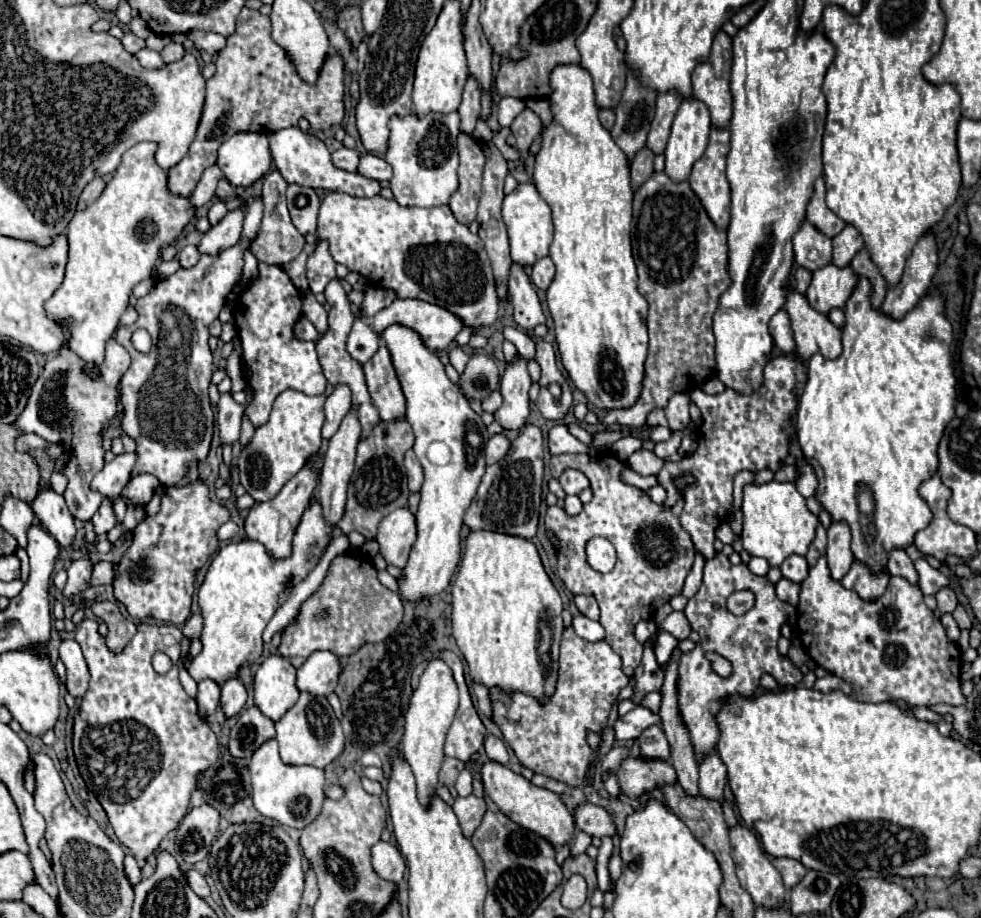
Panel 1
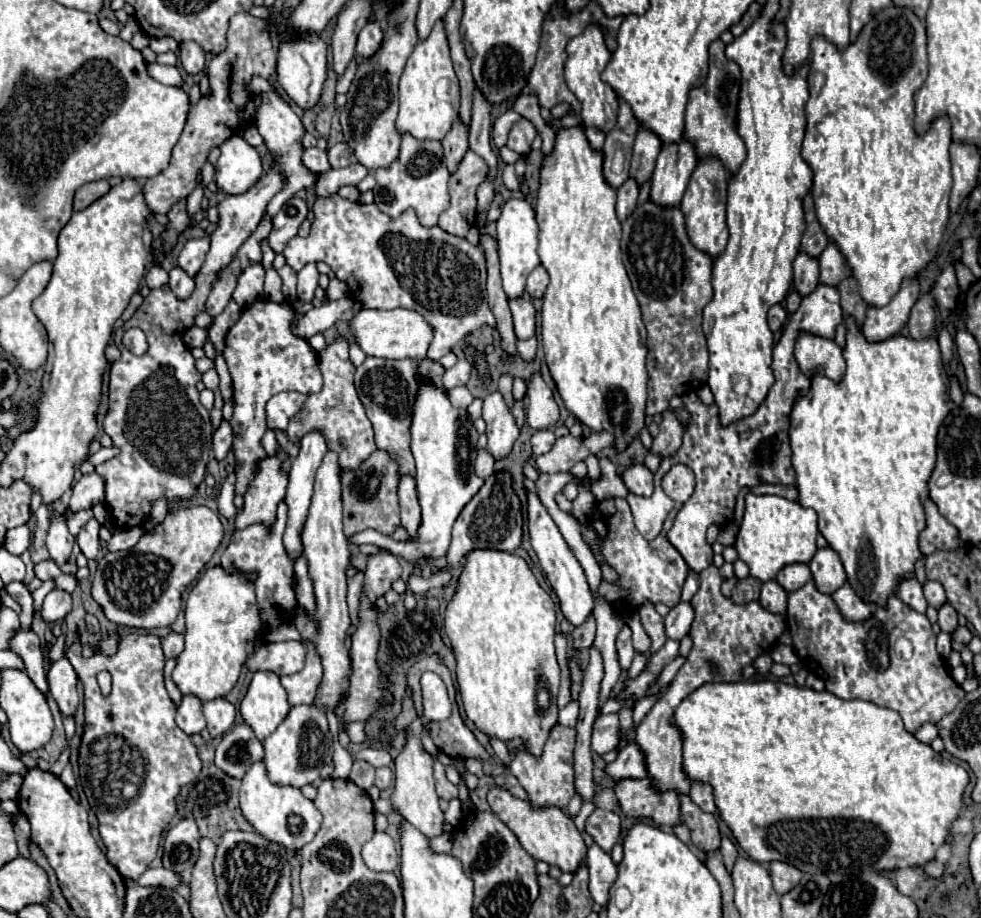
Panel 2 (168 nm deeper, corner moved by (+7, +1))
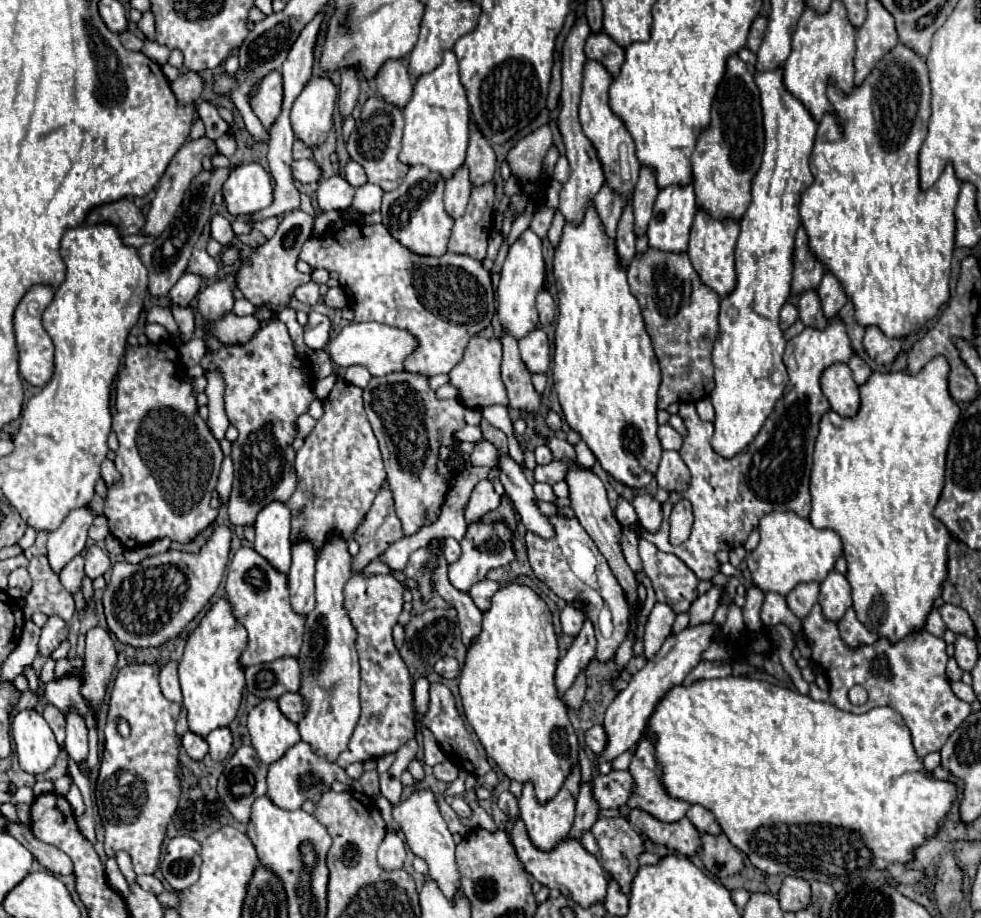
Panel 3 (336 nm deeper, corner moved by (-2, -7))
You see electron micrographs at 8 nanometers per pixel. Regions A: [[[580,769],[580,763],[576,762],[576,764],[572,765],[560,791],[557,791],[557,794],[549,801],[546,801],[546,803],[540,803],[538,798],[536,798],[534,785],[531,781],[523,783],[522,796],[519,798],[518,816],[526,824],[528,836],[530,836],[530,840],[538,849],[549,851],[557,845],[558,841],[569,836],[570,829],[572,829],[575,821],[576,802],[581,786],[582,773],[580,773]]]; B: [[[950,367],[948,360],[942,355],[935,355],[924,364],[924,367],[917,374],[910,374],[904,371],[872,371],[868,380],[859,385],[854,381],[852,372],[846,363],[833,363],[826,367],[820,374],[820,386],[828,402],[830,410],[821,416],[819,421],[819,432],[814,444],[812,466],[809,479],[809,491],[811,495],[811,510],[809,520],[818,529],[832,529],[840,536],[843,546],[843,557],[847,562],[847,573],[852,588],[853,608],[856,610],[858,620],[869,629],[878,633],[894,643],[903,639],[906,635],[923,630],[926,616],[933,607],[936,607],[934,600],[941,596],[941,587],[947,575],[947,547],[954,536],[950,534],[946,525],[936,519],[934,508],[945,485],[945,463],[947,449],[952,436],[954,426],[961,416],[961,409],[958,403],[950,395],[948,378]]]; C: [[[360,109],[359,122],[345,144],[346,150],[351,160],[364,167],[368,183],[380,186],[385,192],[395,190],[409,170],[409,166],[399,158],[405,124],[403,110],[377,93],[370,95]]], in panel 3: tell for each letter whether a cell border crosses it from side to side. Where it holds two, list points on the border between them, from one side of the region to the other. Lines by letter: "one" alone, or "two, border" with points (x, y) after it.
A: one
B: two, border (859, 385), (860, 401), (854, 414), (844, 416), (830, 408)
C: one

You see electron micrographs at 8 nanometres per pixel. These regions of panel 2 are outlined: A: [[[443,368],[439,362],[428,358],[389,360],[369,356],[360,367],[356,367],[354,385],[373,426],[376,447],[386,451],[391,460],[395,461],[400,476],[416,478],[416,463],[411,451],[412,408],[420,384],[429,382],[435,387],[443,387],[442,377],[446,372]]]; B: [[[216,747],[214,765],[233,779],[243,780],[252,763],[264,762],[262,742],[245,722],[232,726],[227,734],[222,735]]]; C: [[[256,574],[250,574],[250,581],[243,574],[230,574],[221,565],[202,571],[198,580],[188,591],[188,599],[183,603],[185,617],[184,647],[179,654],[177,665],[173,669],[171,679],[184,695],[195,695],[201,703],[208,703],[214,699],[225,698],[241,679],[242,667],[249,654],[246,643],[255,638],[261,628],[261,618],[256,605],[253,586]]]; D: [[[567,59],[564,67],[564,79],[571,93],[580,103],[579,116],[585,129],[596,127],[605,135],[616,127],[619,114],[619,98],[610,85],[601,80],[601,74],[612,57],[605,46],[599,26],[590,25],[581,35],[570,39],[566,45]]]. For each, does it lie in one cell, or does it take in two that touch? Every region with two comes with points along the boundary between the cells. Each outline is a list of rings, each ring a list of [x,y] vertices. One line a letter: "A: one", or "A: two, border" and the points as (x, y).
A: one
B: one
C: one
D: one

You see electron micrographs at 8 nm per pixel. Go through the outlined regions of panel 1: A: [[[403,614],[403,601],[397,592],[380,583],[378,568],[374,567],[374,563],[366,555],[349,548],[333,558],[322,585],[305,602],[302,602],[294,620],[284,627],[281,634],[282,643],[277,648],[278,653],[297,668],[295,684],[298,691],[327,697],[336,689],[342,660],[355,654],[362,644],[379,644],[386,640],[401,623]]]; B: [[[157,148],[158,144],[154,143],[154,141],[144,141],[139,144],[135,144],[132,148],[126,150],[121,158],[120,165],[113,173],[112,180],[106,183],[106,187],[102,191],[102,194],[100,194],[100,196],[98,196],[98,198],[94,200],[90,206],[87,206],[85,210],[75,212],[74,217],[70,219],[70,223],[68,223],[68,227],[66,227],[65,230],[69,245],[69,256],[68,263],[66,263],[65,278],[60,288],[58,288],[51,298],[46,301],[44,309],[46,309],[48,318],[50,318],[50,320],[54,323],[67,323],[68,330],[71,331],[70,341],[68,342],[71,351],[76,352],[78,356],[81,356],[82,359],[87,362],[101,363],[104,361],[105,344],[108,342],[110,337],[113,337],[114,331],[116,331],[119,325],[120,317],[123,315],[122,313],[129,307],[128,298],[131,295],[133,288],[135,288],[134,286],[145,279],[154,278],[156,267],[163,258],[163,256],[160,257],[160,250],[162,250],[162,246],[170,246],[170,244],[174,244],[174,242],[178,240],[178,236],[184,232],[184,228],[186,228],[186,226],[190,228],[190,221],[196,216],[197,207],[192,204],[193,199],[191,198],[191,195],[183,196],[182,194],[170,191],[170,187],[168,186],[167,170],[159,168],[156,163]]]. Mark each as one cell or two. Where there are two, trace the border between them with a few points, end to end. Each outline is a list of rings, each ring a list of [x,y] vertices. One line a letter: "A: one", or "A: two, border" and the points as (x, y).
A: two, border (342, 659), (331, 651), (317, 650), (297, 668)
B: one

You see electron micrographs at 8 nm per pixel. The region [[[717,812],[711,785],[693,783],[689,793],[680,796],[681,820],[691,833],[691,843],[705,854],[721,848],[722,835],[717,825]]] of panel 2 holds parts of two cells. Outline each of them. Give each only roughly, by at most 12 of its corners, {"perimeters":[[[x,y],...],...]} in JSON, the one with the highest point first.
{"perimeters":[[[693,783],[691,801],[705,813],[718,812],[711,785]],[[686,794],[680,815],[691,843],[705,854],[720,850],[715,814],[701,811]]]}

